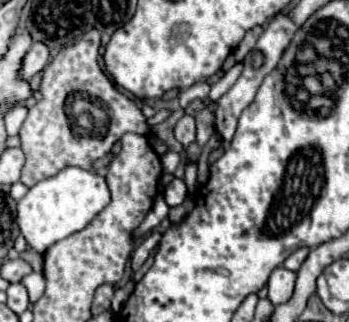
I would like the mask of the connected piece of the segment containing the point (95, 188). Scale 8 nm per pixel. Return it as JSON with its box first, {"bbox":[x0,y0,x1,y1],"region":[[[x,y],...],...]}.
{"bbox":[17,168,111,254],"region":[[[65,168],[29,188],[27,196],[23,196],[17,204],[17,224],[27,244],[43,254],[55,242],[83,230],[109,204],[109,200],[111,194],[101,174],[83,168]]]}

